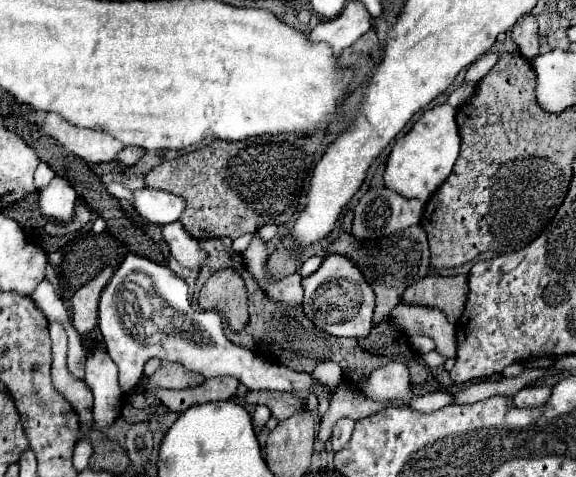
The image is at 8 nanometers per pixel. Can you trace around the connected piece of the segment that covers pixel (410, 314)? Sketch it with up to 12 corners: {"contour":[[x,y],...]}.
{"contour":[[393,307],[409,337],[431,337],[441,355],[457,353],[455,325],[435,307]]}

